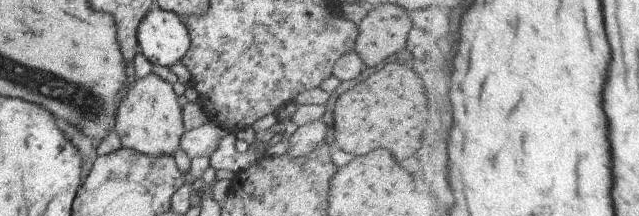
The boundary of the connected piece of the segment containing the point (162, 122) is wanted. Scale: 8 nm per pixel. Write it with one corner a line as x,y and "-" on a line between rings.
150,72
142,78
135,78
120,95
113,119
115,134
121,147
149,156
170,156
179,147
179,137
184,132
181,107
172,92
172,86
158,75

